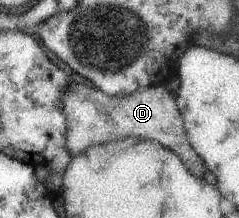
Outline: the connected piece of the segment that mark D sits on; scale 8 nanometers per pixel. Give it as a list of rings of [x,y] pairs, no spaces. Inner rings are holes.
[[[71,79],[64,86],[60,96],[60,111],[66,118],[64,143],[70,157],[77,156],[91,145],[102,145],[125,137],[149,139],[168,148],[188,168],[188,171],[202,179],[207,169],[203,160],[187,140],[186,130],[179,114],[173,92],[163,85],[151,85],[124,97],[103,94],[97,88],[75,83]]]

